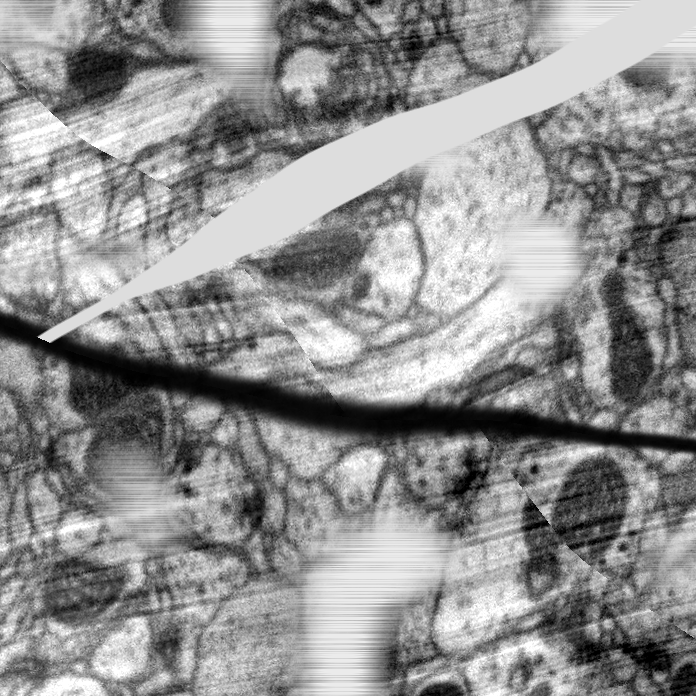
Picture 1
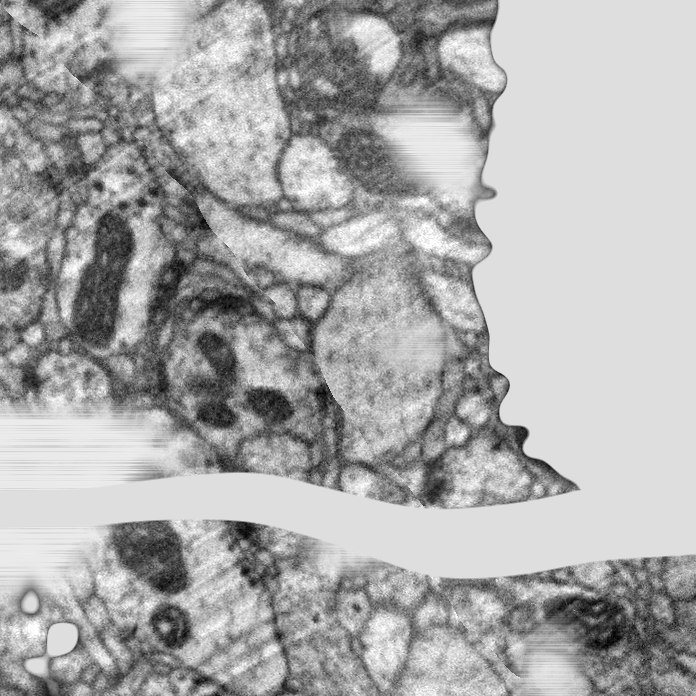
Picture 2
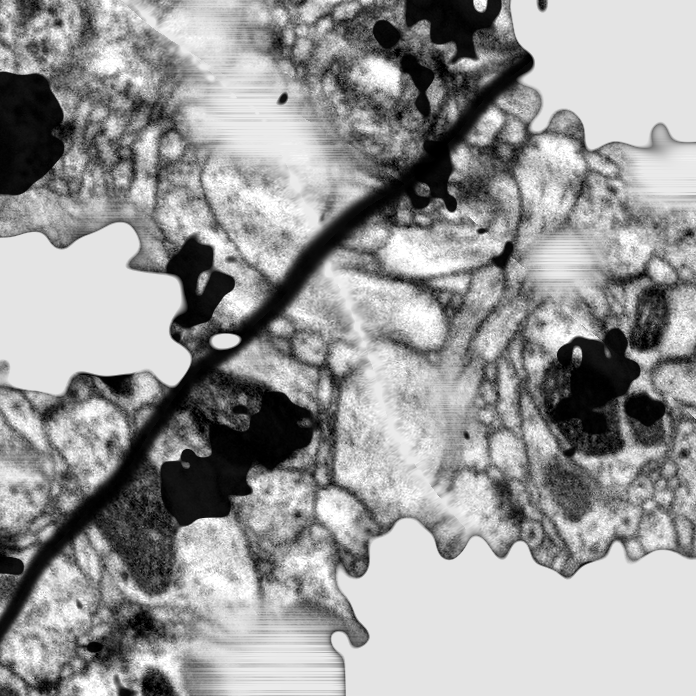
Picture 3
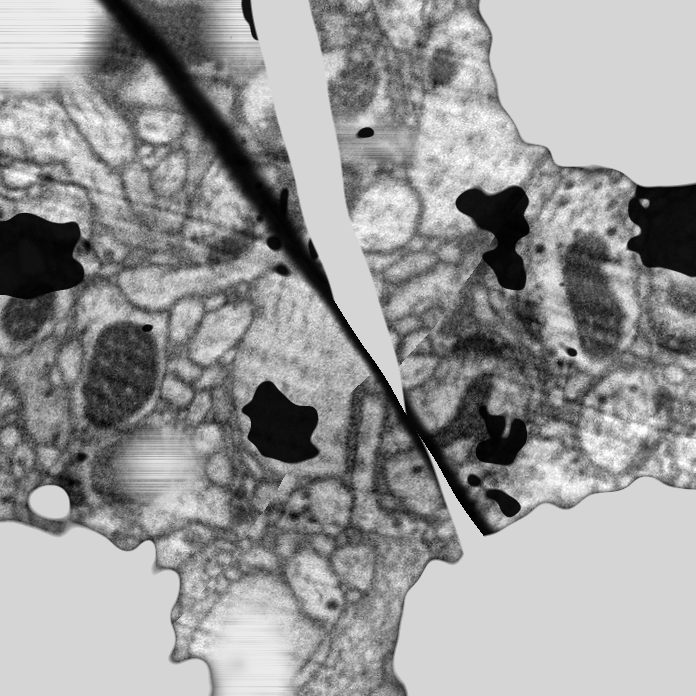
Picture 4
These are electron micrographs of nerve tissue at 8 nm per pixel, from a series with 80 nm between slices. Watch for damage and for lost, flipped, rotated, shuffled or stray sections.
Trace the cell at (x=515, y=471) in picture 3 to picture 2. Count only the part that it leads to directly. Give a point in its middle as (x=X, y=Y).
(x=472, y=407)

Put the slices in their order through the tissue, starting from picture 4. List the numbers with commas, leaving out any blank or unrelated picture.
4, 2, 1, 3

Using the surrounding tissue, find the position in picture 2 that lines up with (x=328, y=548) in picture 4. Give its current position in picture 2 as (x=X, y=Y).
(x=367, y=586)

